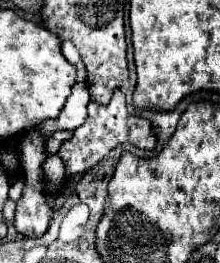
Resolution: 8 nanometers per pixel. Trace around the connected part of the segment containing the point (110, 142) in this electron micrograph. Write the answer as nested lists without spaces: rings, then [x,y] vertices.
[[[120,89],[114,91],[108,105],[100,105],[100,103],[90,101],[88,103],[88,119],[84,121],[82,127],[78,127],[74,131],[74,137],[70,141],[64,141],[58,149],[58,155],[66,167],[66,179],[90,171],[98,161],[102,161],[120,143],[132,143],[132,145],[146,149],[146,151],[154,149],[156,137],[150,133],[150,129],[152,129],[152,123],[148,119],[128,115],[126,99],[124,99],[124,93]]]

